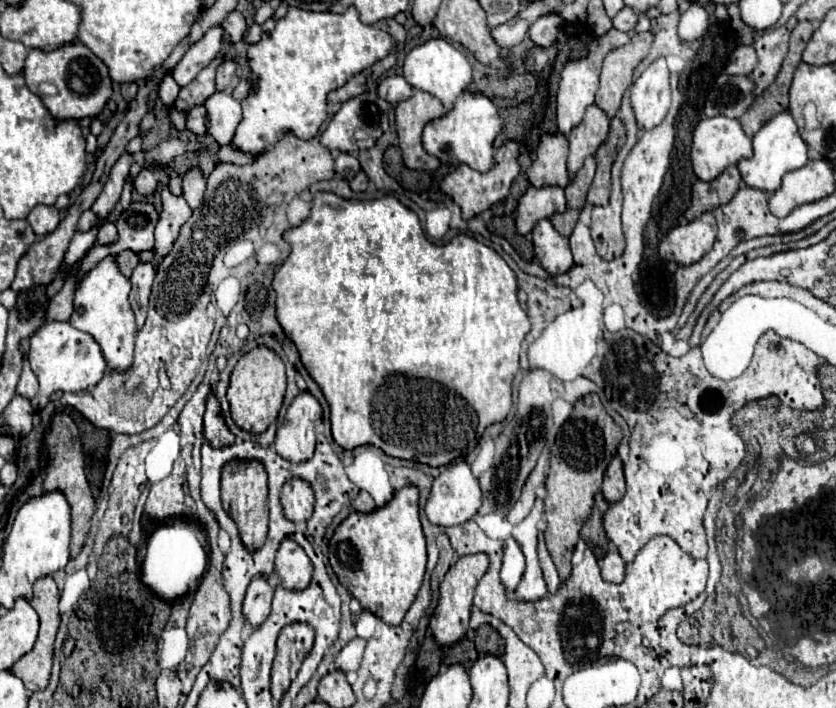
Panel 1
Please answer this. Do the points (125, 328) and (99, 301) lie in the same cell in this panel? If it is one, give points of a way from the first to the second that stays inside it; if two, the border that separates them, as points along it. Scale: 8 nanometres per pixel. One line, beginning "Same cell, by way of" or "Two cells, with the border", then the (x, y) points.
Same cell, by way of (114, 316)

